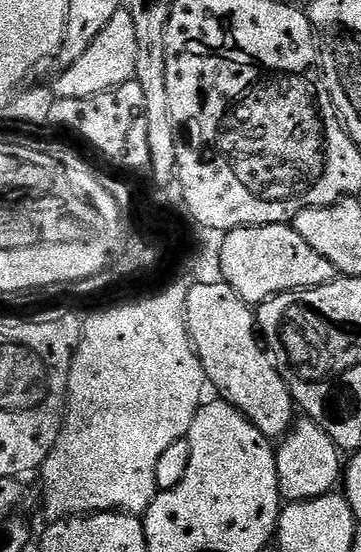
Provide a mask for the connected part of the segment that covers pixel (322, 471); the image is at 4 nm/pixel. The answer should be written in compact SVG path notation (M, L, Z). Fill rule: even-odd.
M298 419L292 431L276 445L275 451L282 501L296 502L313 500L317 496L328 496L336 489L333 488L336 484L338 487L339 481L342 479L342 449L337 447L337 443L314 420Z

